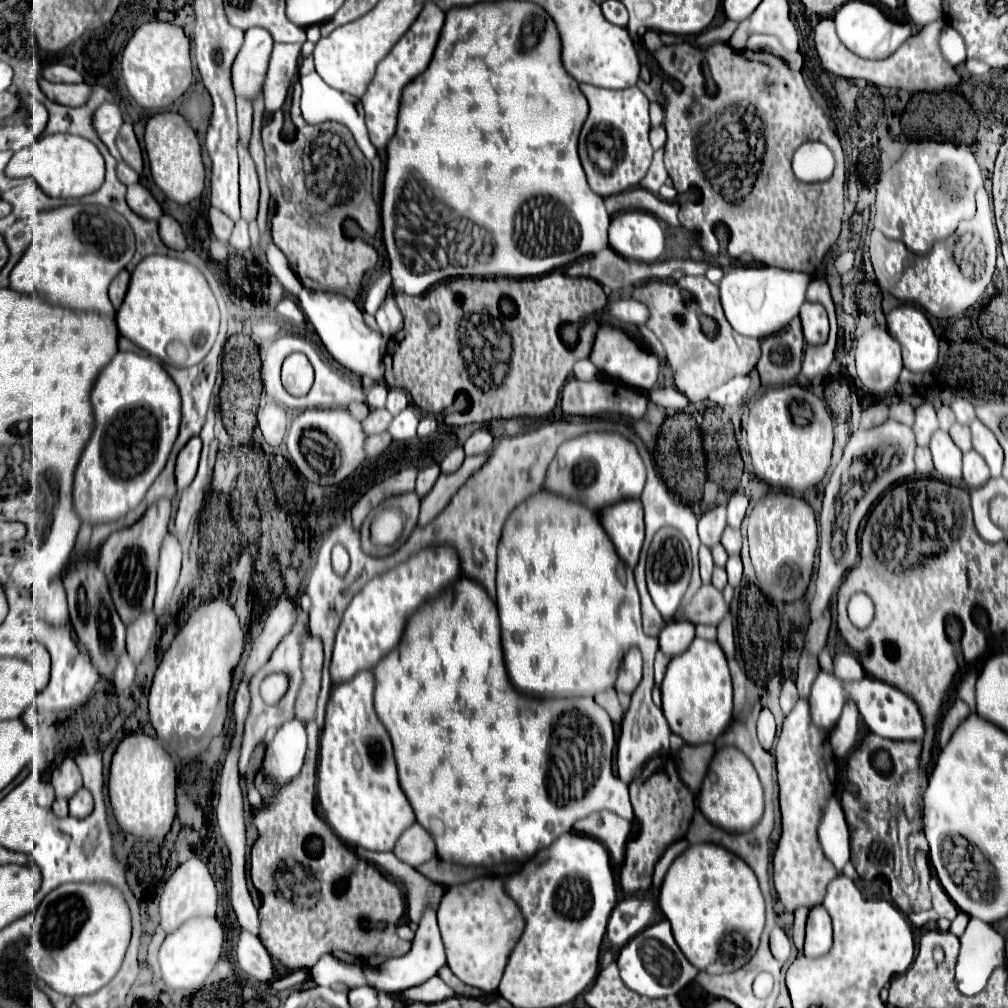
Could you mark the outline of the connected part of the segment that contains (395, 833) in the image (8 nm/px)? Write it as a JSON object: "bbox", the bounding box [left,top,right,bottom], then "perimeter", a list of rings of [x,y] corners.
{"bbox":[316,670,416,852],"perimeter":[[[362,670],[352,680],[332,686],[332,692],[326,704],[326,722],[320,732],[316,790],[318,790],[318,802],[322,806],[328,826],[340,838],[344,838],[346,844],[362,846],[374,852],[386,852],[394,848],[400,832],[404,832],[406,826],[414,824],[416,818],[414,818],[408,798],[404,796],[398,784],[390,736],[374,710],[374,686],[376,682],[374,682],[372,670]]]}

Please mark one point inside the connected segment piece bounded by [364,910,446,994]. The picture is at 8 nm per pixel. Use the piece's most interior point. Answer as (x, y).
(426, 957)

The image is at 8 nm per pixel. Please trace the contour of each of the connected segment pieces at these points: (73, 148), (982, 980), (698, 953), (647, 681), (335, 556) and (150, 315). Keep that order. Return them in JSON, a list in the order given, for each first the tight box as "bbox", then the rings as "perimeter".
[{"bbox":[34,134,104,198],"perimeter":[[[74,134],[42,136],[34,144],[34,180],[52,198],[82,198],[96,192],[104,180],[104,158],[98,148]]]},{"bbox":[956,918,1004,996],"perimeter":[[[970,918],[960,944],[956,984],[962,994],[974,996],[986,987],[992,974],[992,958],[1004,958],[1004,938],[992,924]]]},{"bbox":[658,844,764,974],"perimeter":[[[694,844],[670,866],[658,906],[672,924],[676,944],[702,972],[724,974],[742,968],[758,948],[764,928],[764,896],[752,868],[718,844]]]},{"bbox":[616,636,672,784],"perimeter":[[[644,636],[644,646],[642,648],[644,647],[645,653],[642,653],[645,658],[645,661],[643,661],[643,677],[638,688],[632,694],[632,704],[630,704],[630,708],[628,708],[624,720],[622,720],[622,734],[620,734],[620,740],[618,740],[618,746],[616,746],[616,770],[618,770],[618,778],[622,782],[626,782],[626,784],[632,782],[632,778],[638,774],[638,770],[650,758],[658,756],[664,746],[670,746],[670,734],[672,734],[662,708],[658,708],[662,704],[660,687],[654,686],[653,665],[656,652],[659,649],[658,638]]]},{"bbox":[332,544,350,574],"perimeter":[[[336,544],[334,550],[332,550],[332,566],[334,566],[334,570],[336,570],[338,574],[346,574],[348,564],[350,564],[350,560],[348,560],[346,548],[344,548],[342,544]]]},{"bbox":[116,256,220,368],"perimeter":[[[146,256],[132,272],[116,322],[122,336],[164,364],[182,366],[174,356],[184,354],[186,368],[198,364],[210,352],[218,334],[220,312],[204,274],[196,266],[172,256]]]}]

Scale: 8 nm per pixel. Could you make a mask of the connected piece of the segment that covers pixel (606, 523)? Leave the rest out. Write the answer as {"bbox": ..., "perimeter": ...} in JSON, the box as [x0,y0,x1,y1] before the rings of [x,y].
{"bbox":[600,500,644,568],"perimeter":[[[622,500],[618,504],[606,506],[600,512],[600,522],[616,546],[618,556],[636,568],[638,554],[644,542],[644,516],[640,500]]]}

